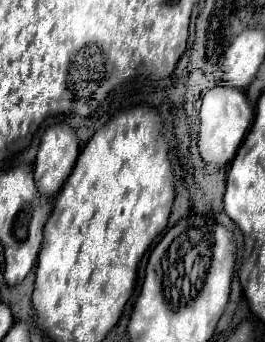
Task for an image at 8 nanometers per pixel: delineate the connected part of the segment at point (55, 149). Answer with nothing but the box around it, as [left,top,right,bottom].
[35,124,79,196]

